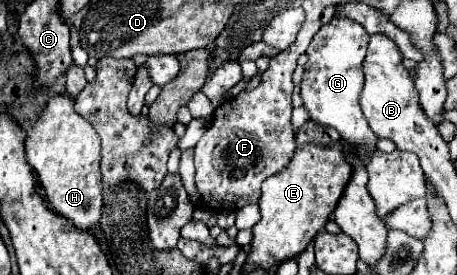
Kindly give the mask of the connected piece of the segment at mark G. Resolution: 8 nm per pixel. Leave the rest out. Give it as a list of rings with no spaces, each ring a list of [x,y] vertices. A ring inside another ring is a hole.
[[[333,18],[329,24],[321,26],[313,36],[307,54],[309,62],[305,64],[303,82],[301,82],[301,98],[303,106],[309,110],[311,118],[323,126],[335,128],[345,142],[349,142],[363,164],[371,160],[375,154],[377,136],[369,128],[369,122],[363,118],[359,106],[359,94],[365,82],[363,60],[369,44],[367,30],[349,18]]]

